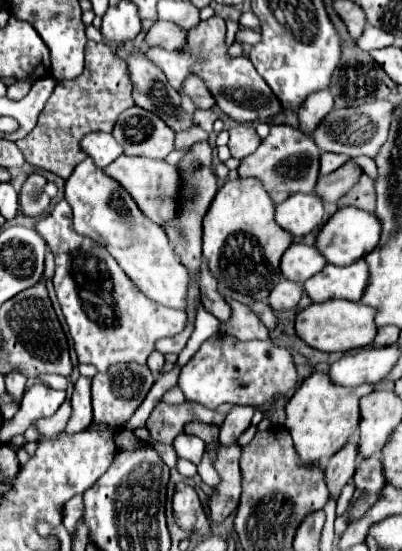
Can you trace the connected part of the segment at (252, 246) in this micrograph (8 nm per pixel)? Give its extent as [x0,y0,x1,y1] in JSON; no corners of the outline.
[204,179,292,299]

